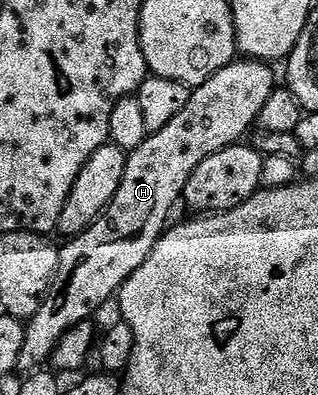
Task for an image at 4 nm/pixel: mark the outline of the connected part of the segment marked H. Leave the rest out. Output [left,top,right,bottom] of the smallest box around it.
[19,60,277,372]

